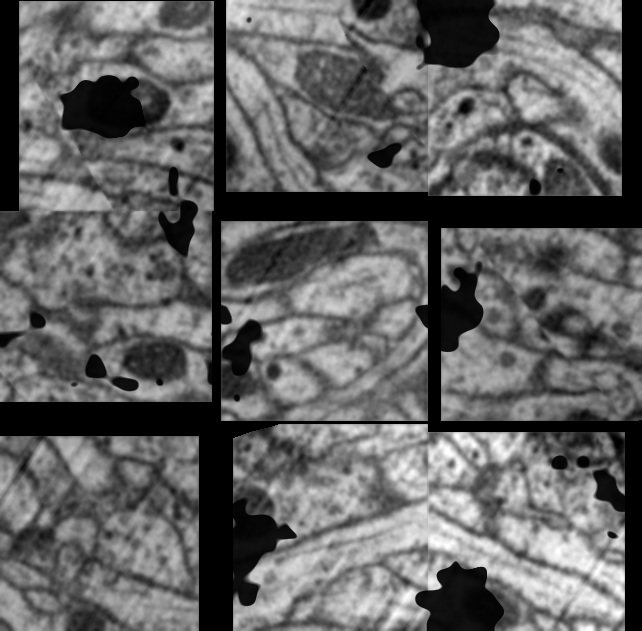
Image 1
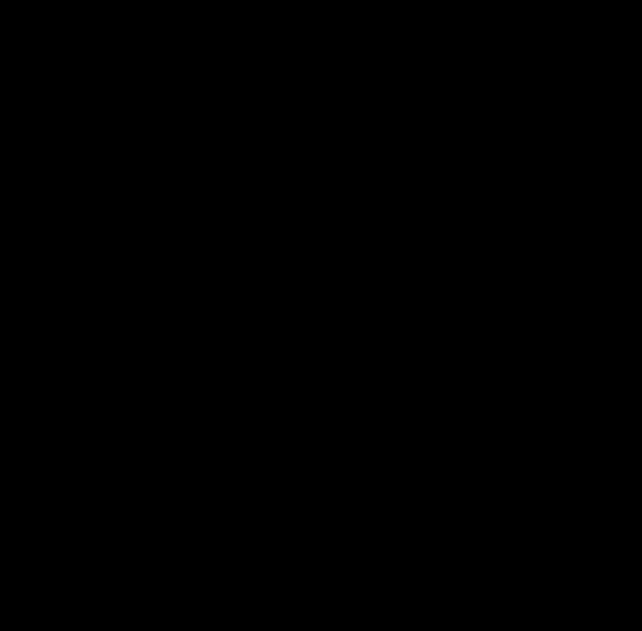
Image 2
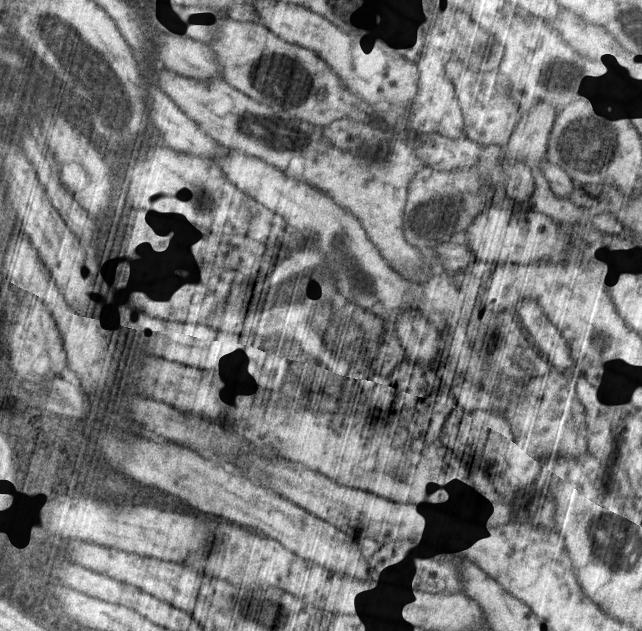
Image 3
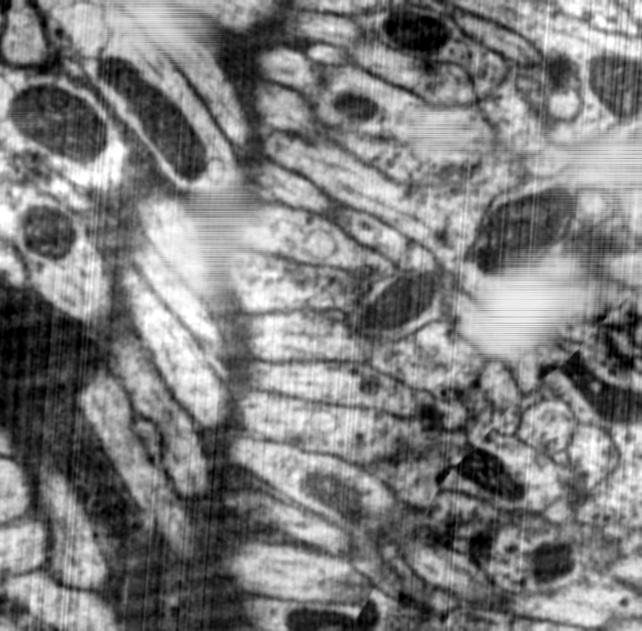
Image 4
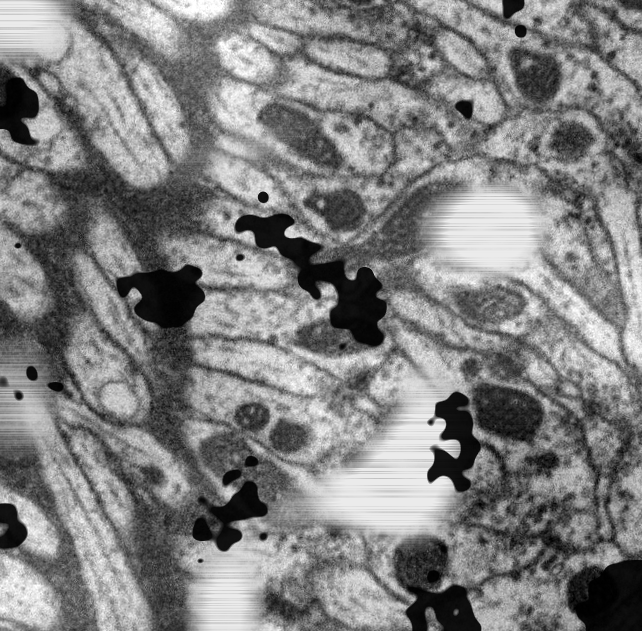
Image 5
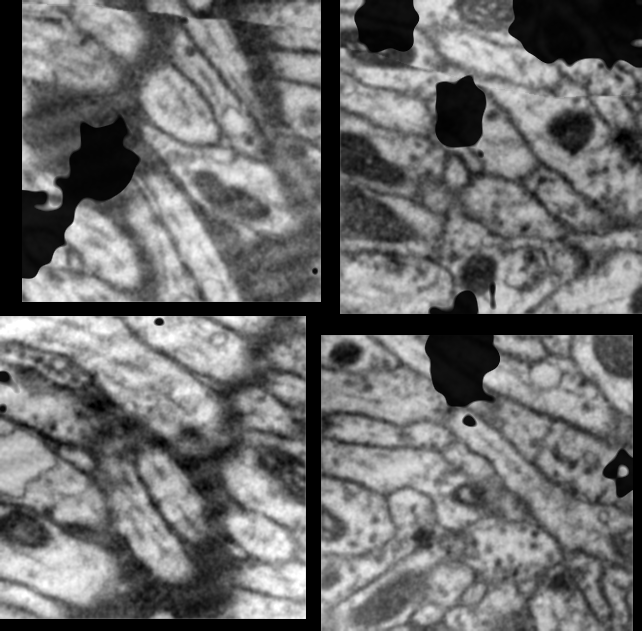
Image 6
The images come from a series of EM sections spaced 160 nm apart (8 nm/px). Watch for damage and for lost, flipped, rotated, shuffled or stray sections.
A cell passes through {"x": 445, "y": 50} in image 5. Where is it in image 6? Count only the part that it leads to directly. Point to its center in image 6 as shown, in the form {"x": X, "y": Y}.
{"x": 604, "y": 531}

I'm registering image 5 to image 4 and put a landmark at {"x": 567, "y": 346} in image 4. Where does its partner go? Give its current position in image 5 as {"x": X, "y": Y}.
{"x": 467, "y": 330}

